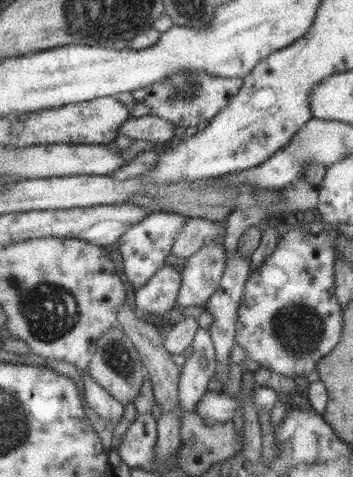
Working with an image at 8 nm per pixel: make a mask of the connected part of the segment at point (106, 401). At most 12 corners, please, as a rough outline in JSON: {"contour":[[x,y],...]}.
{"contour":[[81,374],[86,405],[108,422],[118,422],[123,405]]}

